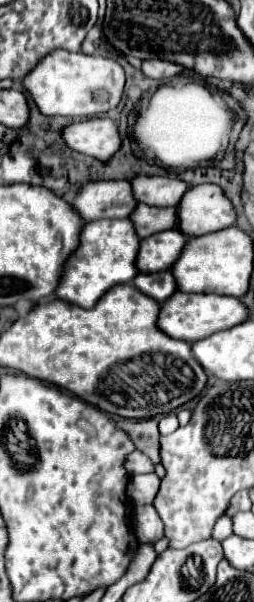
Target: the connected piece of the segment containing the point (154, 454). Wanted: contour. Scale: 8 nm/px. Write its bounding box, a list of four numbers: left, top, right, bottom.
[117,419,161,465]

